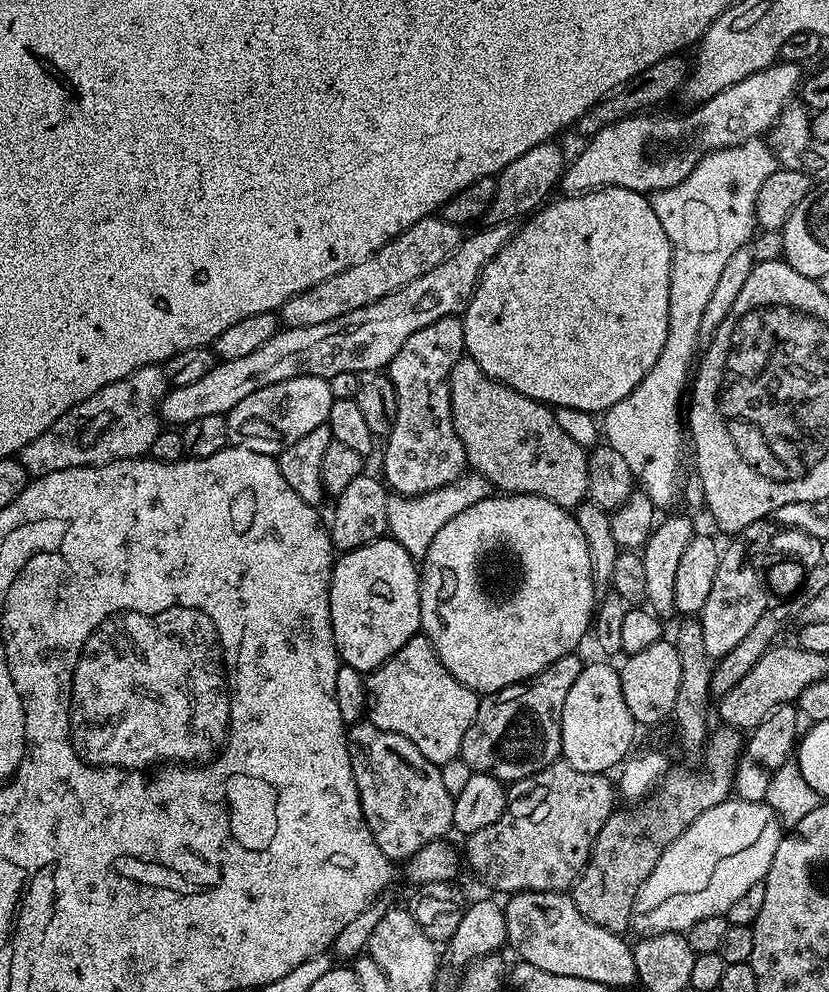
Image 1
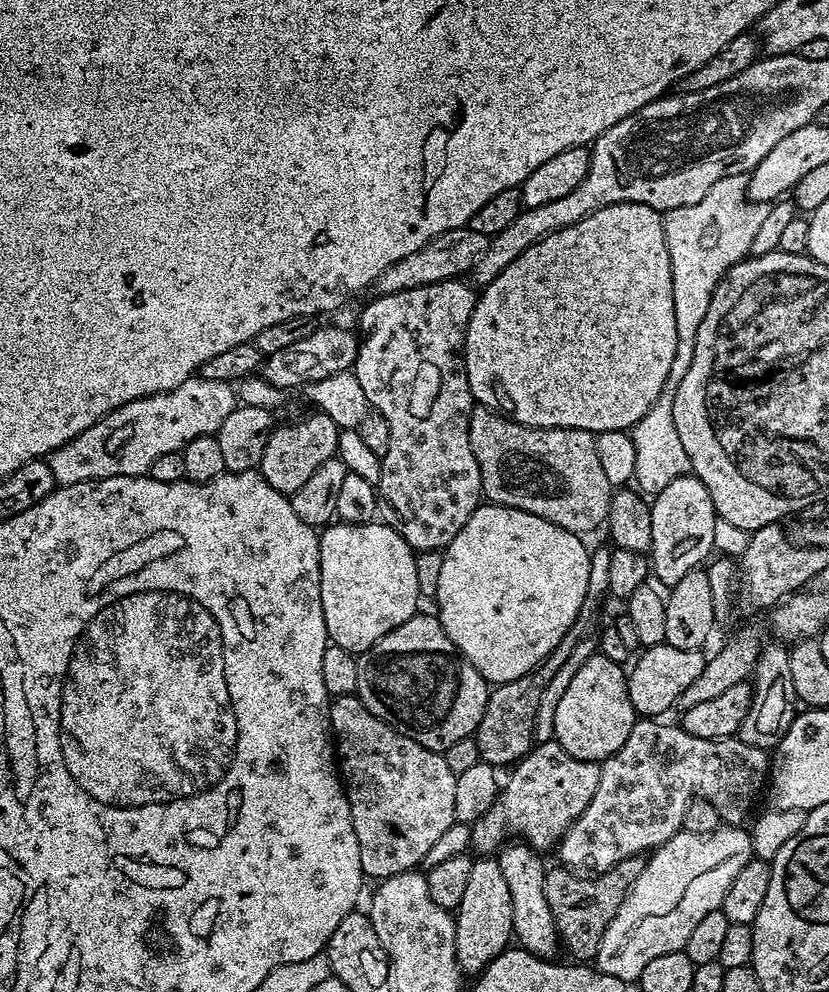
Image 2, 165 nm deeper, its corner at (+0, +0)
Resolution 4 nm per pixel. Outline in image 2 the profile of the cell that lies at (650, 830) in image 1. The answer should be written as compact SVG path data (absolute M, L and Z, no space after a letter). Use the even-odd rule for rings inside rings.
M631 856L599 874L577 874L563 866L549 867L545 871L544 893L554 914L556 935L563 951L565 948L573 961L588 962L595 957L602 934L610 926L614 914L618 914L638 874L642 874L645 863L644 856Z

